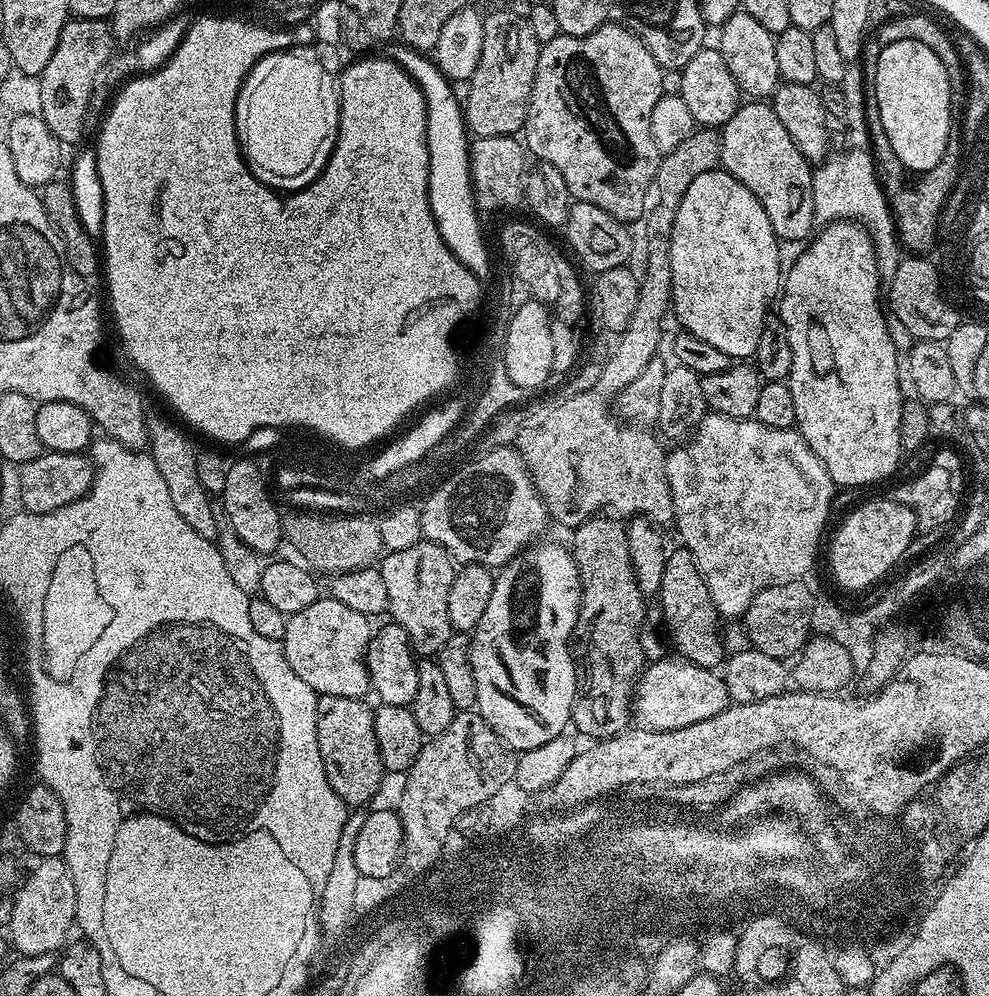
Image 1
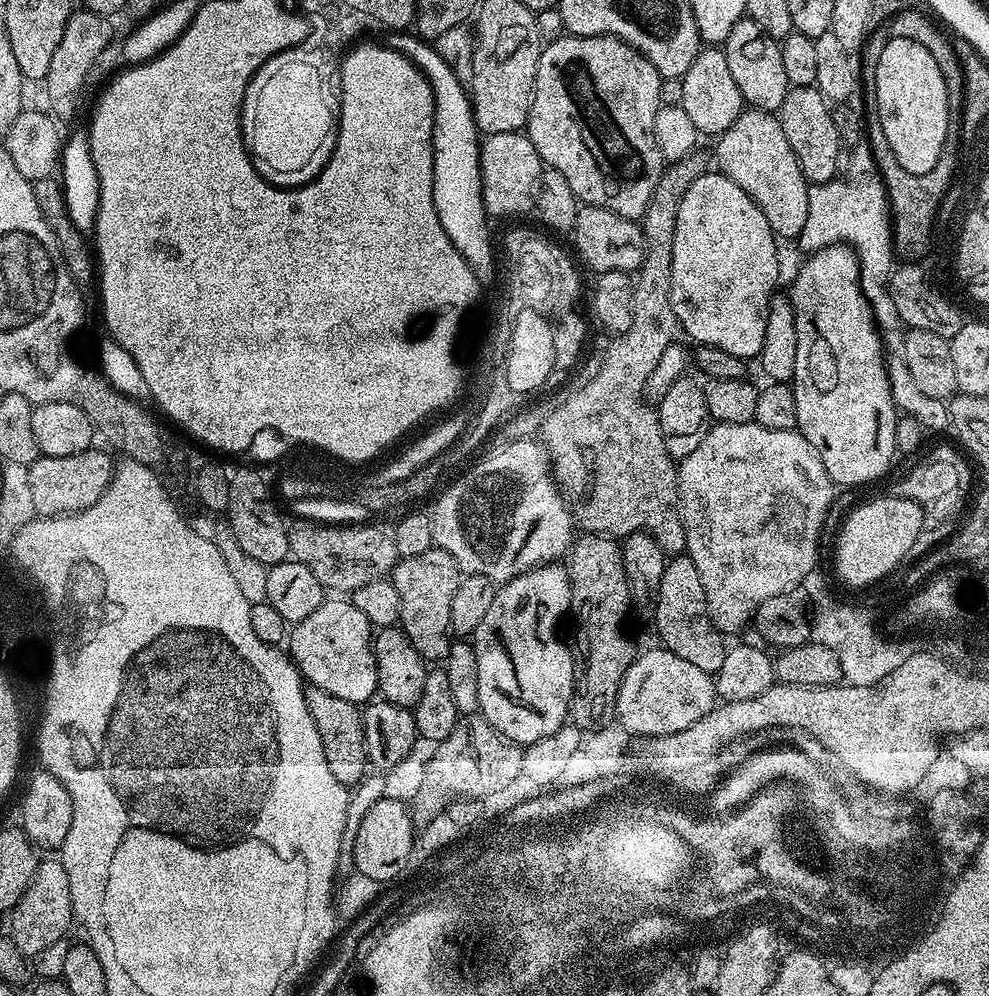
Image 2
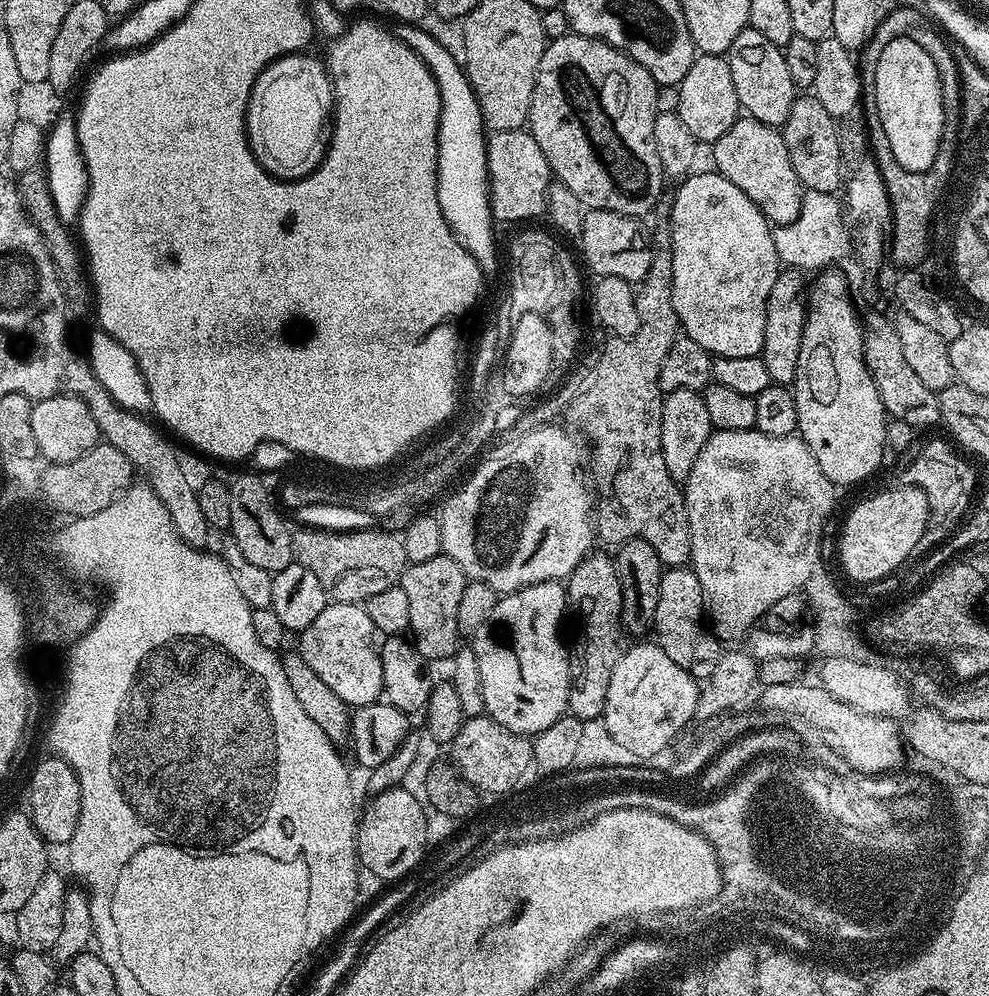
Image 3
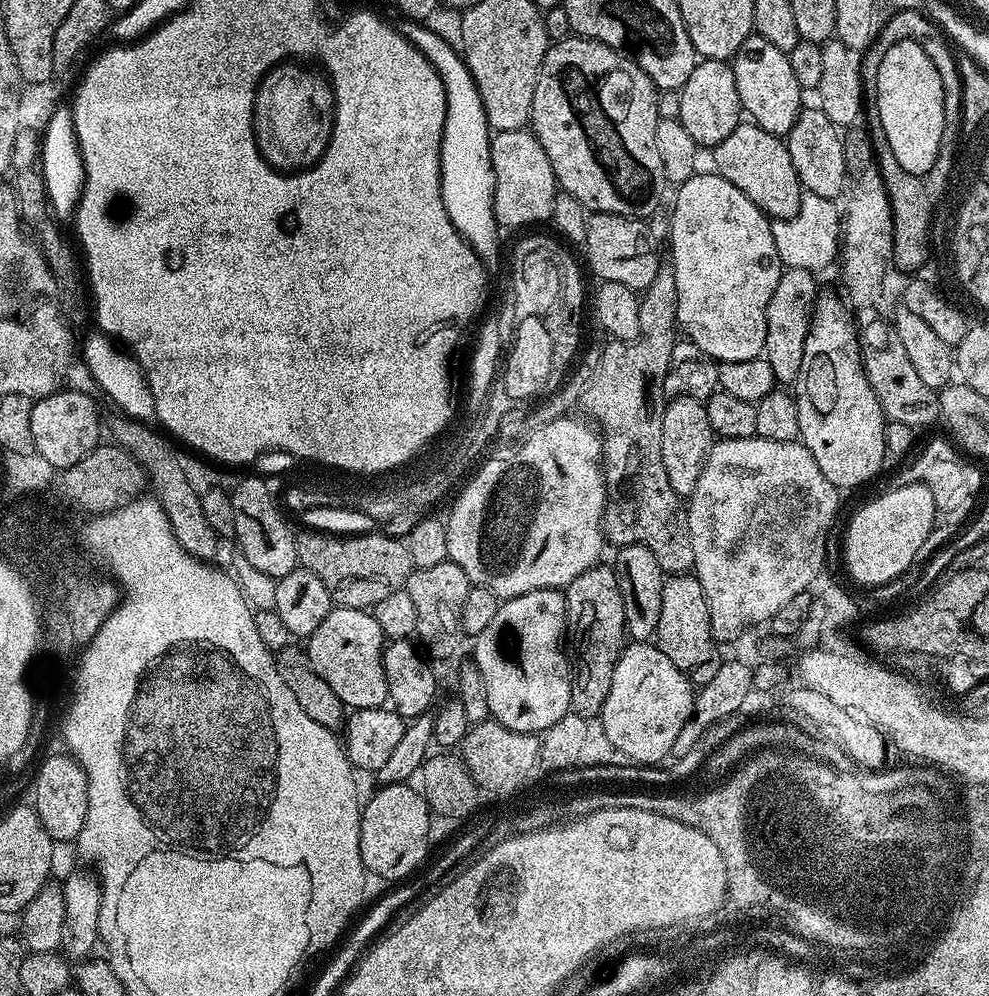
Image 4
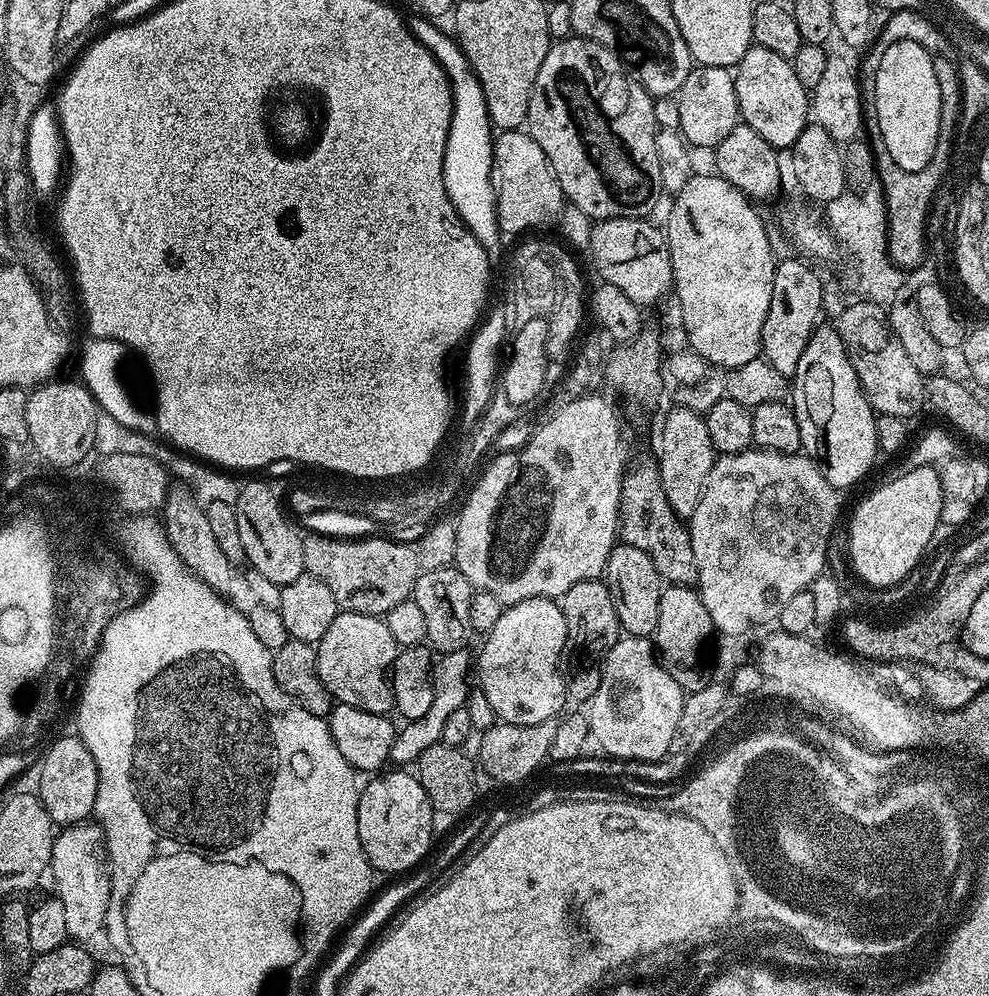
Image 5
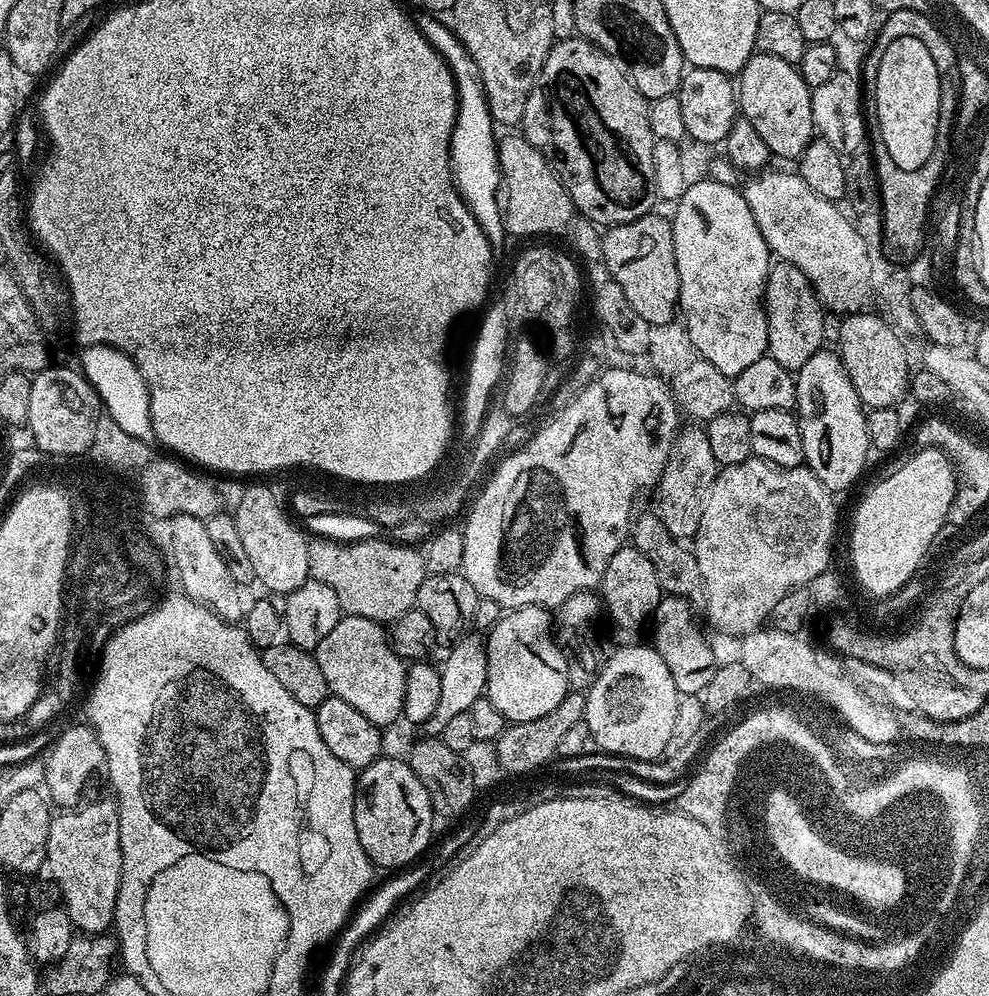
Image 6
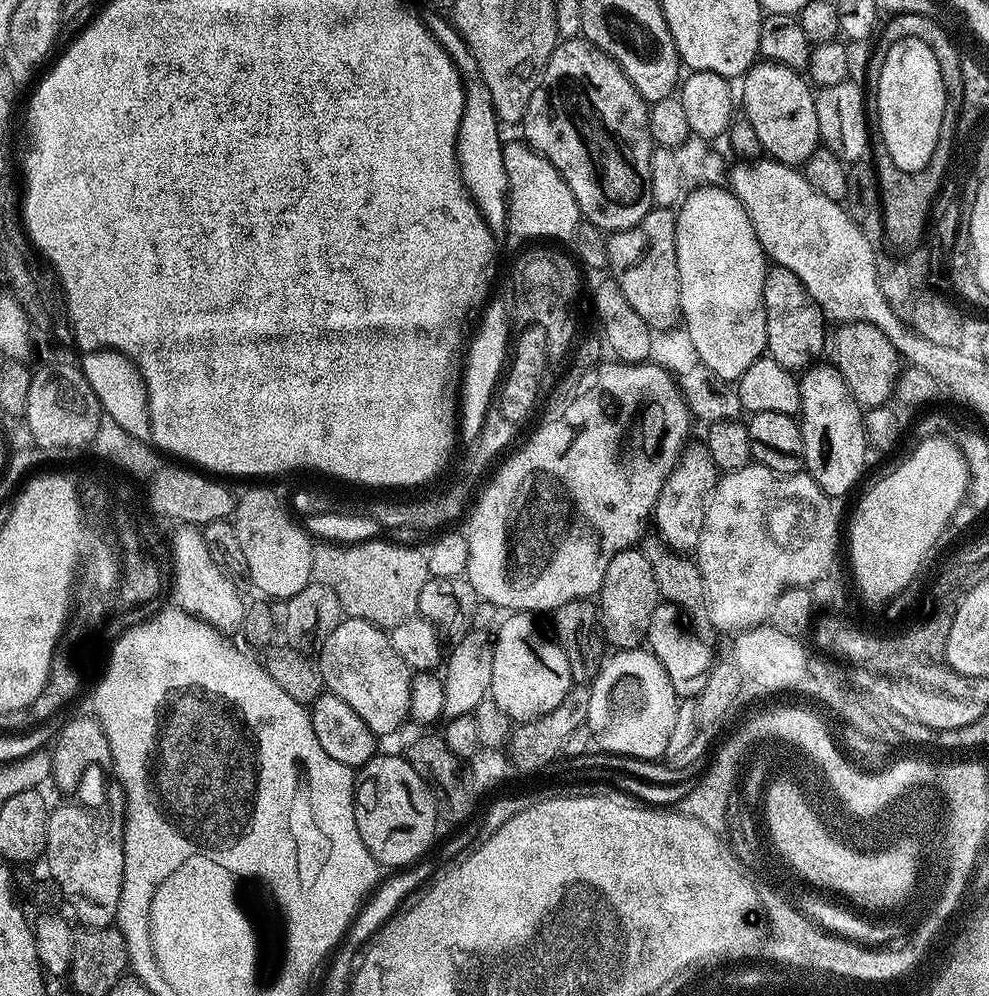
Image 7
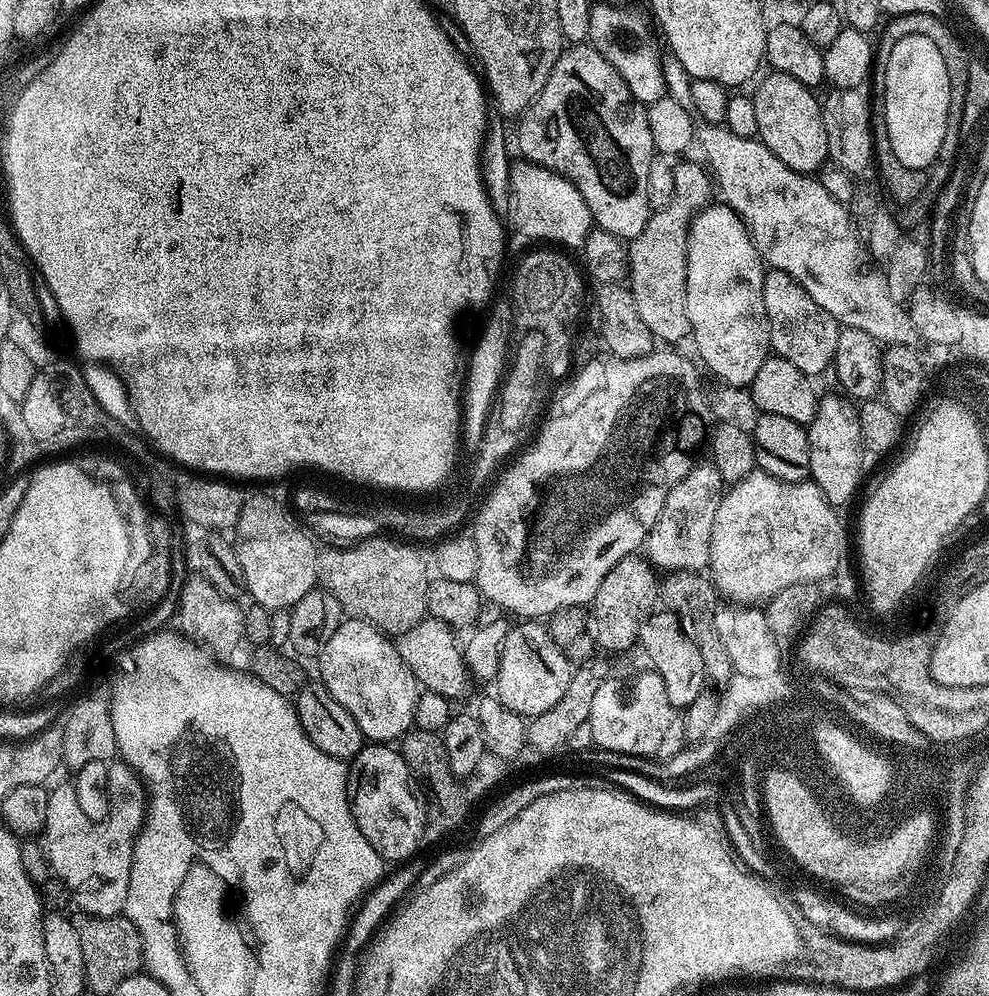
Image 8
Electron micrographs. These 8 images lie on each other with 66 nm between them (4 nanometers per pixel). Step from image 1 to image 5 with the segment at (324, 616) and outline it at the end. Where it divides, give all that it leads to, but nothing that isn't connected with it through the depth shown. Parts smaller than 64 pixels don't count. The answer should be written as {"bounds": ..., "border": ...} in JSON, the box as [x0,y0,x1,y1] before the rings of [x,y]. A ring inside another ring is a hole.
{"bounds":[315,611,398,714],"border":[[[337,611],[330,630],[322,634],[315,649],[316,669],[333,701],[358,706],[367,712],[388,714],[393,711],[390,673],[398,645],[381,617]]]}

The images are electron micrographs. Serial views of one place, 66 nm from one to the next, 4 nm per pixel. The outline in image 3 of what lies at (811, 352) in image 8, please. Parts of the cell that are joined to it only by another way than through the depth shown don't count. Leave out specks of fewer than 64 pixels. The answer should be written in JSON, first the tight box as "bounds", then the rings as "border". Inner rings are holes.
{"bounds":[759,267,808,386],"border":[[[785,267],[774,278],[770,298],[766,298],[766,334],[759,356],[766,362],[766,374],[773,384],[792,386],[798,374],[798,354],[802,350],[802,330],[806,326],[808,292],[805,273],[799,268]]]}

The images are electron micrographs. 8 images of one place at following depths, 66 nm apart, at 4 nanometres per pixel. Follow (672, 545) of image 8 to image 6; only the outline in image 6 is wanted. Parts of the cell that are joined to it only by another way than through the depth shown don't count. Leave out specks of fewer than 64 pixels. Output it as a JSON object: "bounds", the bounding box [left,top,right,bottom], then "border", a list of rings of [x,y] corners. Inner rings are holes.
{"bounds":[654,426,718,542],"border":[[[692,426],[696,428],[681,427],[676,434],[676,440],[672,443],[672,453],[664,467],[664,473],[660,475],[660,482],[654,489],[656,495],[656,508],[660,521],[666,526],[666,530],[671,536],[681,542],[688,542],[695,537],[698,526],[702,522],[702,510],[704,503],[708,497],[710,486],[714,482],[718,465],[714,454],[710,451],[710,438],[706,438],[704,428],[700,426]]]}

